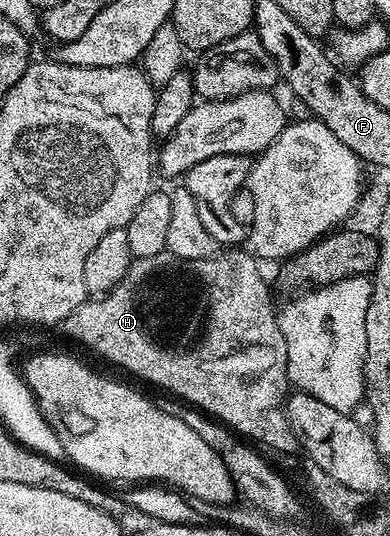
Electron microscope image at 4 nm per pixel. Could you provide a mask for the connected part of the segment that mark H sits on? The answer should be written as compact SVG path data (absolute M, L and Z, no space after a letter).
M219 250L215 255L200 260L182 260L167 252L162 252L149 258L132 259L129 270L111 292L104 292L98 298L88 298L69 318L64 320L61 328L65 330L79 344L92 348L99 356L104 356L111 364L120 364L127 372L164 388L164 393L186 402L190 407L214 418L218 423L226 426L232 433L254 442L264 444L267 448L276 448L279 452L296 451L297 441L291 423L287 420L285 401L289 395L289 381L287 378L287 347L285 338L281 334L277 308L271 305L271 292L259 273L260 261L247 250Z

